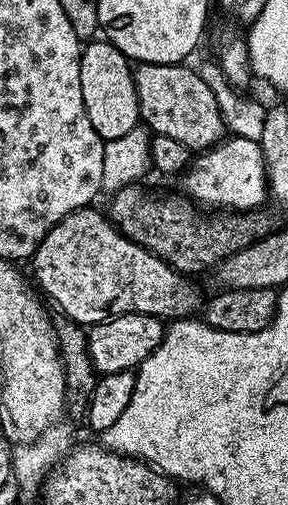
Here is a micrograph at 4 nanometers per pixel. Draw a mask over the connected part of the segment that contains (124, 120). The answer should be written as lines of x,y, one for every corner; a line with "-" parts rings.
92,41
80,52
80,72
82,73
82,101
86,105
86,117
90,117
90,125
94,125
94,133
103,140
123,137
141,122
138,109
138,89
134,85
133,64
128,56
122,54
113,43

